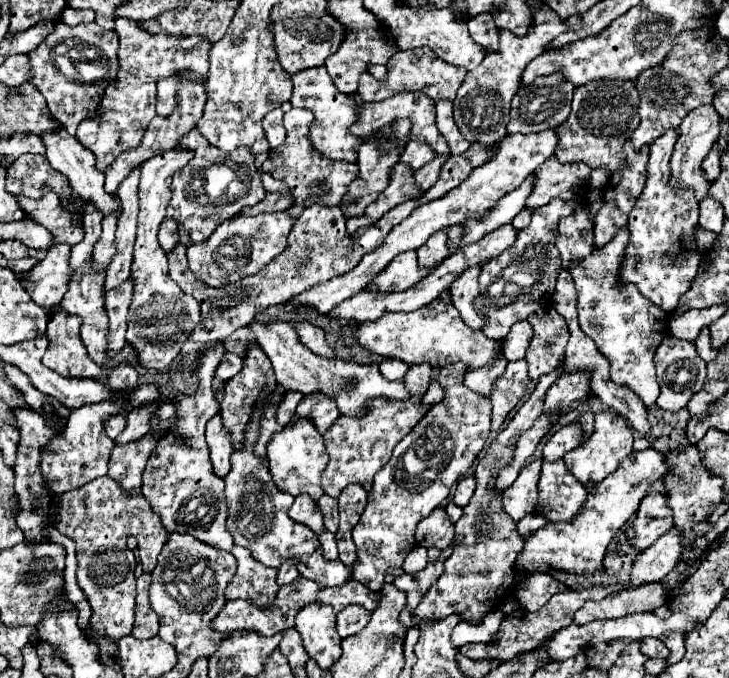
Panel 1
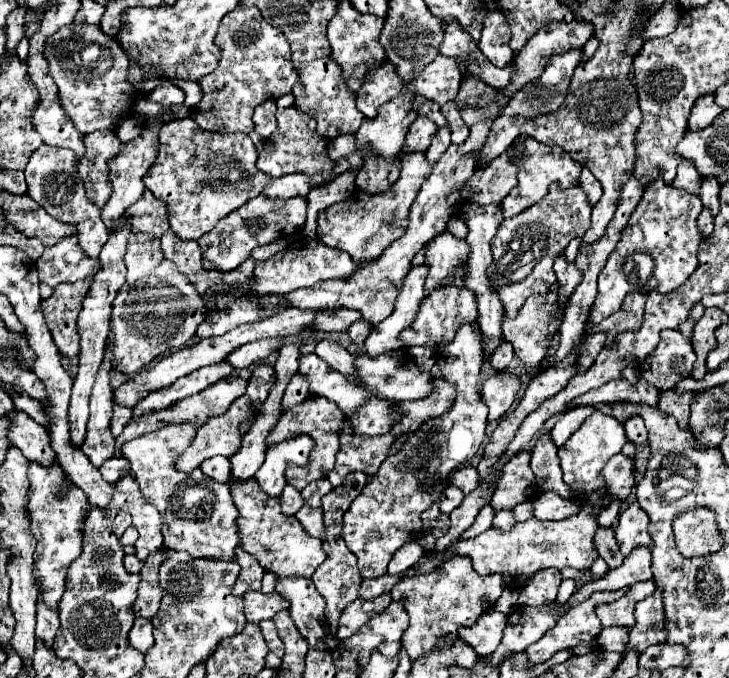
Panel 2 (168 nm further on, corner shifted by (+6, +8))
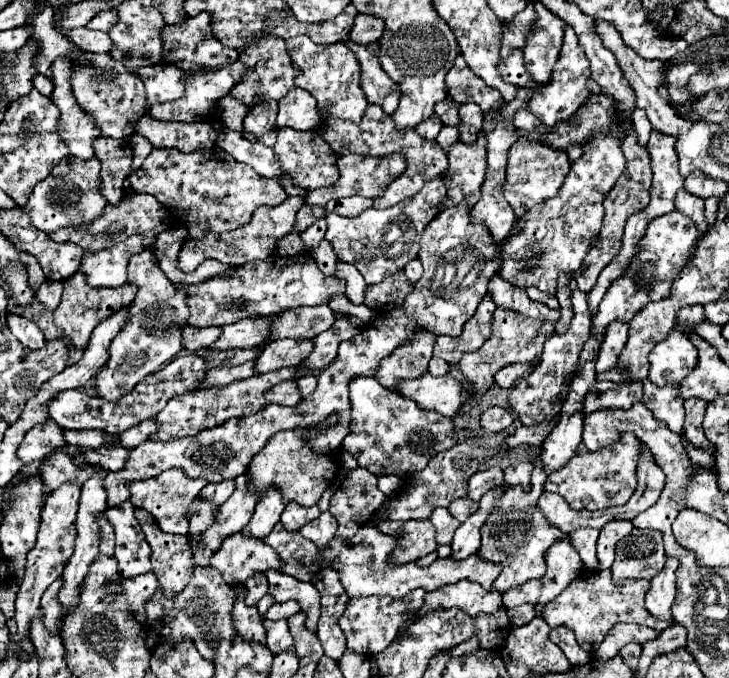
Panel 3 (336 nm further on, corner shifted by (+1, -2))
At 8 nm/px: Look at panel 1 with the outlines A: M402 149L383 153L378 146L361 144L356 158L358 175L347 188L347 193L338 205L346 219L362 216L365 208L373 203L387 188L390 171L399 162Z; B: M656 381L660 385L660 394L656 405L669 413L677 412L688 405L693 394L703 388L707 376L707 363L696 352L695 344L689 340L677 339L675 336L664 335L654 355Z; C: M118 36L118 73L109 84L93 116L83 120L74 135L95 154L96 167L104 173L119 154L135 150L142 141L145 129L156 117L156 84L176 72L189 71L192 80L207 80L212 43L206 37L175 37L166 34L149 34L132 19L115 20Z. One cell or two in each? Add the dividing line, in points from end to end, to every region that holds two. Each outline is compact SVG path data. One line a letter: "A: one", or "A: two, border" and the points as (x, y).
A: one
B: one
C: one

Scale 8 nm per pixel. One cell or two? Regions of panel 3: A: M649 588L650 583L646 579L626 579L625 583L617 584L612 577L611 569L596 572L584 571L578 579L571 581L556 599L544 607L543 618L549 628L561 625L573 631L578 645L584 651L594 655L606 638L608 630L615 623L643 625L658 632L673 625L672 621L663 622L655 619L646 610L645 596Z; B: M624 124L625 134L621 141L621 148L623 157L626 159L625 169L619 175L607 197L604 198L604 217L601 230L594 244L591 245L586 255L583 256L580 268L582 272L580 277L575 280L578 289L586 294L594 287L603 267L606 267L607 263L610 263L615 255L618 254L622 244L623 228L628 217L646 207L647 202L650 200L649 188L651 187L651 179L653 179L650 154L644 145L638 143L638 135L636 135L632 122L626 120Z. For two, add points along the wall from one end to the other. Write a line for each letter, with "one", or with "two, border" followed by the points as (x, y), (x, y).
A: one
B: one

